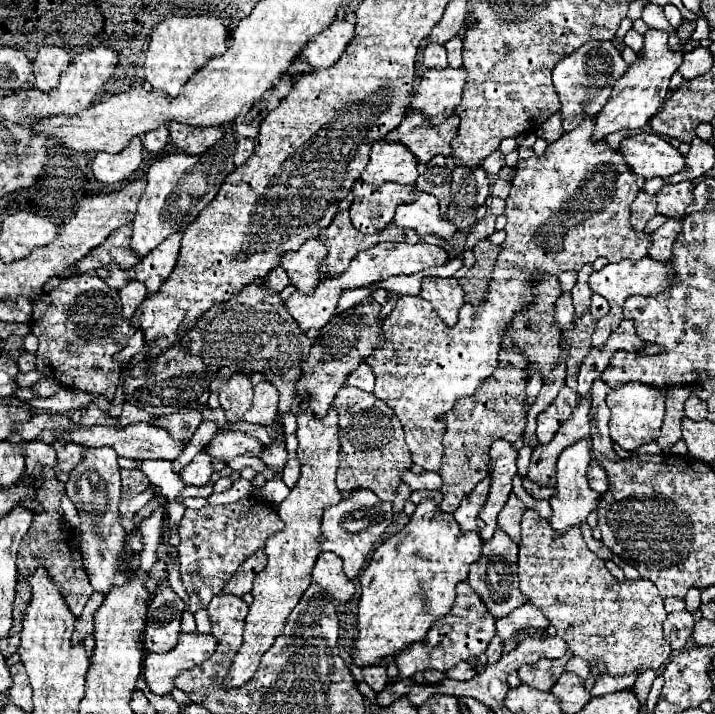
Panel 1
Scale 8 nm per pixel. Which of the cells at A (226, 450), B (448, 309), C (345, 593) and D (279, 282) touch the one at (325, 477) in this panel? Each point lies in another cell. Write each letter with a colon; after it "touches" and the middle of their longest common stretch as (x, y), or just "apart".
A: apart
B: apart
C: touches (313, 566)
D: apart

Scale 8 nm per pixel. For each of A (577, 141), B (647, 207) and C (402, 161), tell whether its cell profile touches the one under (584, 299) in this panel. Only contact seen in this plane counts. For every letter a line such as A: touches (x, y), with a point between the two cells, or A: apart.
A: touches (583, 264)
B: apart
C: apart

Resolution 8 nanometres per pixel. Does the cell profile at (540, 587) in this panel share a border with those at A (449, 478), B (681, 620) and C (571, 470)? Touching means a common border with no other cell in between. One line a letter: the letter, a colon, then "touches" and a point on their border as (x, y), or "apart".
A: apart
B: touches (663, 633)
C: touches (558, 531)

